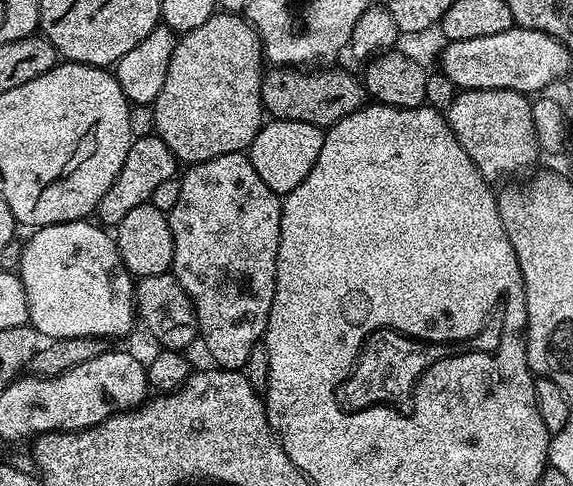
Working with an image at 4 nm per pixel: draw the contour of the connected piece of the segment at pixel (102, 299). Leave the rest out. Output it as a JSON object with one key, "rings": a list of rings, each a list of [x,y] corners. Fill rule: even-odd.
{"rings":[[[89,219],[64,221],[58,225],[43,225],[33,233],[21,247],[19,276],[23,291],[27,295],[29,308],[28,324],[37,330],[42,338],[50,337],[125,337],[135,325],[135,302],[133,291],[135,281],[121,262],[116,240],[105,233],[100,224]]]}

